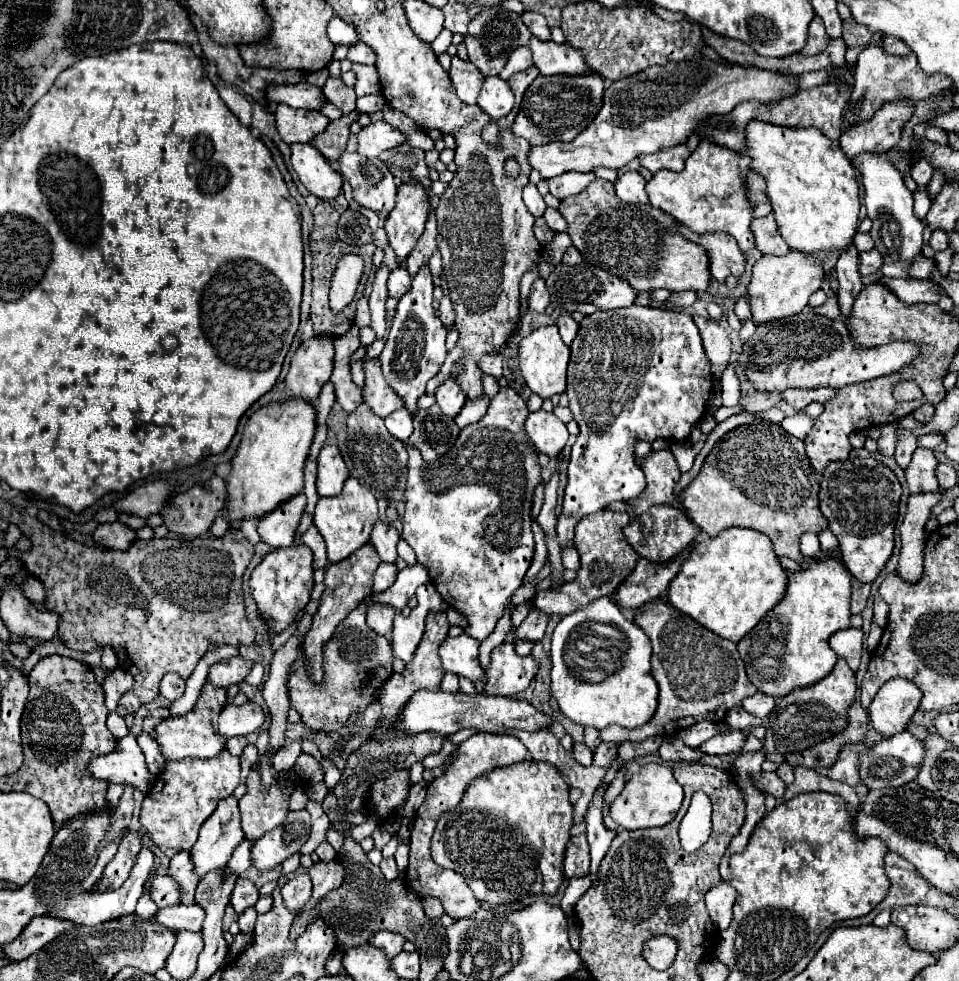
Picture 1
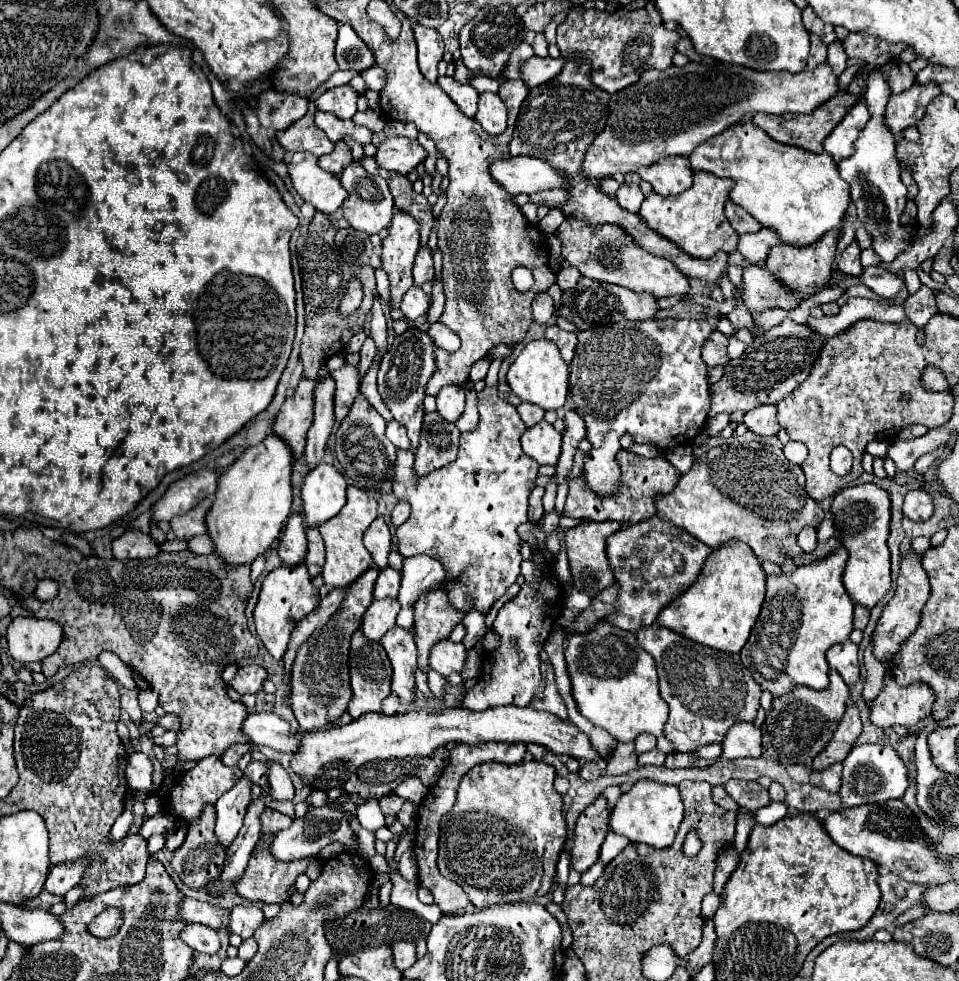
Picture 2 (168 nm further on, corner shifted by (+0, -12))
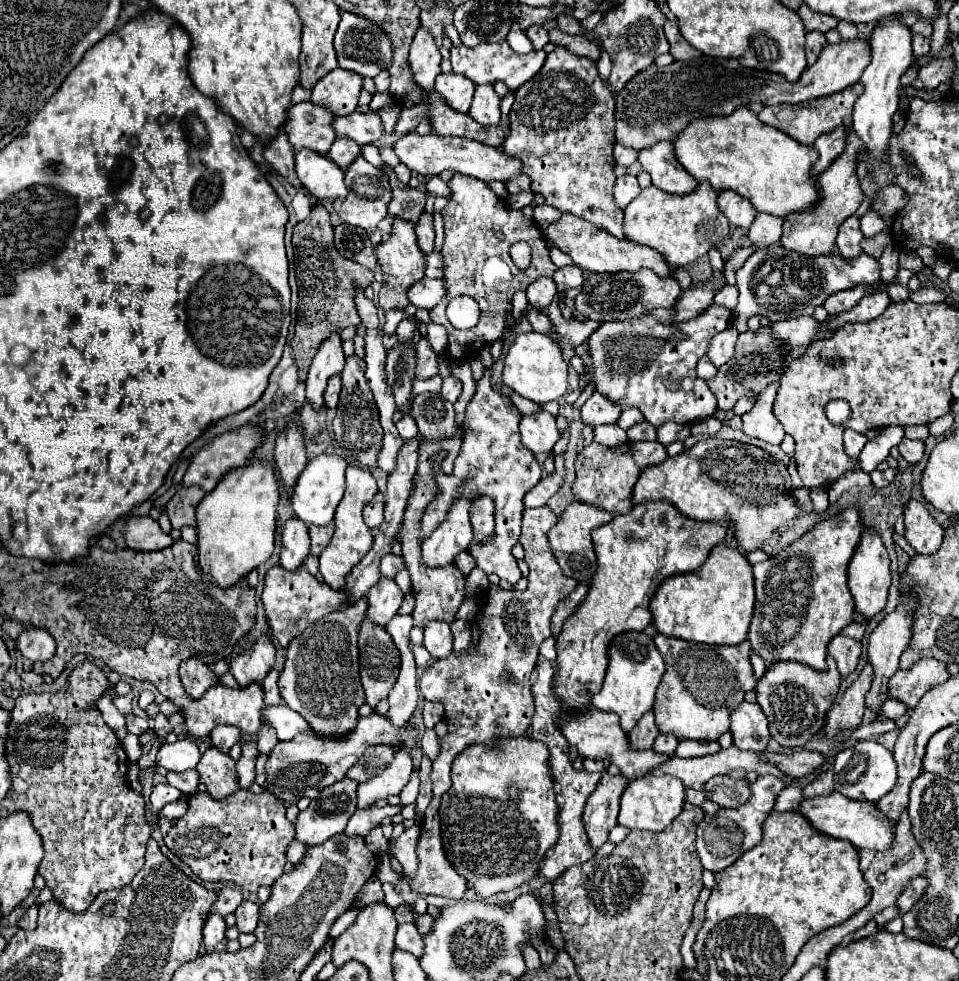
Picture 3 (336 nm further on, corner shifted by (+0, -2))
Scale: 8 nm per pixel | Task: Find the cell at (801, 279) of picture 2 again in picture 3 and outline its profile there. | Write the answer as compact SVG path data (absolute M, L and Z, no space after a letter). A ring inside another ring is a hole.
M848 129L844 153L818 177L822 199L816 205L816 209L808 209L804 213L792 213L784 219L782 237L780 237L782 247L788 247L788 249L808 255L808 257L832 253L832 247L834 247L836 235L838 235L838 227L842 225L842 221L846 221L858 209L858 205L864 199L864 193L860 191L860 185L856 179L856 147L860 147L860 141L856 139L856 135L852 135L852 129Z

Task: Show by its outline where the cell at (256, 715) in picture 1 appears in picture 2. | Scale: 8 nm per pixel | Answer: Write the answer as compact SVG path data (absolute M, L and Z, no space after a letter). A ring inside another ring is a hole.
M250 713L242 731L250 737L252 745L264 745L280 753L294 753L298 749L300 731L294 731L276 713Z

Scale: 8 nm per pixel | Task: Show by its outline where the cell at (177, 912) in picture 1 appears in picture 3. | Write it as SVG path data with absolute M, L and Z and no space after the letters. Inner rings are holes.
M208 915L208 919L204 921L204 929L202 929L204 945L214 949L224 939L224 931L226 931L224 917L220 917L220 915Z

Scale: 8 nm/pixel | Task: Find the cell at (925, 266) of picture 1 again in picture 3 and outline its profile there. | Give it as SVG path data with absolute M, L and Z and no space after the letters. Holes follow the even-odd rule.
M780 245L764 247L752 253L746 263L736 271L738 305L734 309L732 325L742 333L746 331L746 321L758 313L766 313L770 321L784 321L792 315L812 315L814 307L822 305L828 295L850 289L854 285L872 285L878 281L878 259L866 253L856 259L844 259L836 253L808 259L806 255L796 255L796 251L788 251Z

